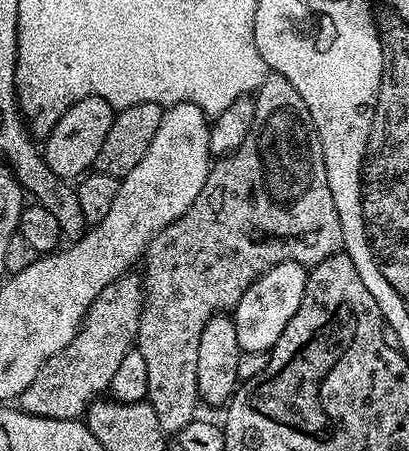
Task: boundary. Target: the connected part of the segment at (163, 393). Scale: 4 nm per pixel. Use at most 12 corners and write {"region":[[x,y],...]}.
{"region":[[278,73],[247,139],[143,254],[135,352],[166,435],[199,335],[271,267],[342,252],[307,103]]}

